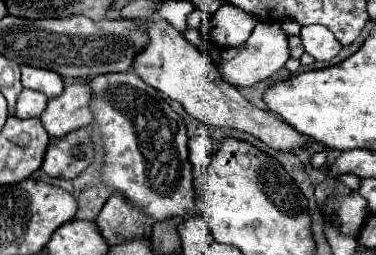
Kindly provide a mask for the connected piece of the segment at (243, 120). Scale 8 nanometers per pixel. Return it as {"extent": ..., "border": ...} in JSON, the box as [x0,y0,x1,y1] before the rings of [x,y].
{"extent":[134,17,310,151],"border":[[[154,17],[148,21],[148,25],[150,25],[150,43],[142,53],[136,55],[134,73],[142,77],[148,85],[164,93],[166,97],[170,97],[172,101],[178,101],[188,115],[196,117],[198,121],[208,126],[234,127],[246,131],[278,151],[294,151],[310,143],[308,137],[302,137],[298,131],[290,129],[290,125],[286,125],[274,113],[254,107],[232,85],[220,81],[209,54],[190,45],[168,21]]]}

